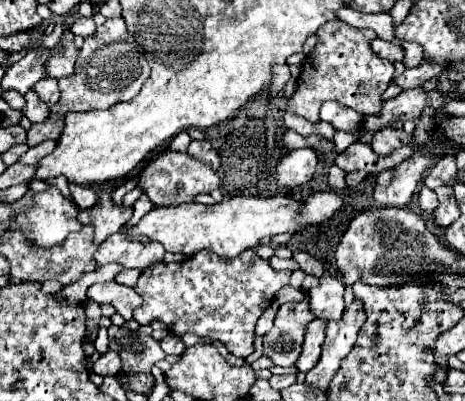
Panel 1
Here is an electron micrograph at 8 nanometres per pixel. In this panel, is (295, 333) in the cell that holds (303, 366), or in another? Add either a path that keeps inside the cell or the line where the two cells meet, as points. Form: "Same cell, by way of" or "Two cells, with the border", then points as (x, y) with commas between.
Two cells, with the border (296, 366), (297, 361), (300, 359), (302, 353), (302, 344), (305, 340), (307, 327), (309, 326), (309, 323), (313, 321), (314, 318)

